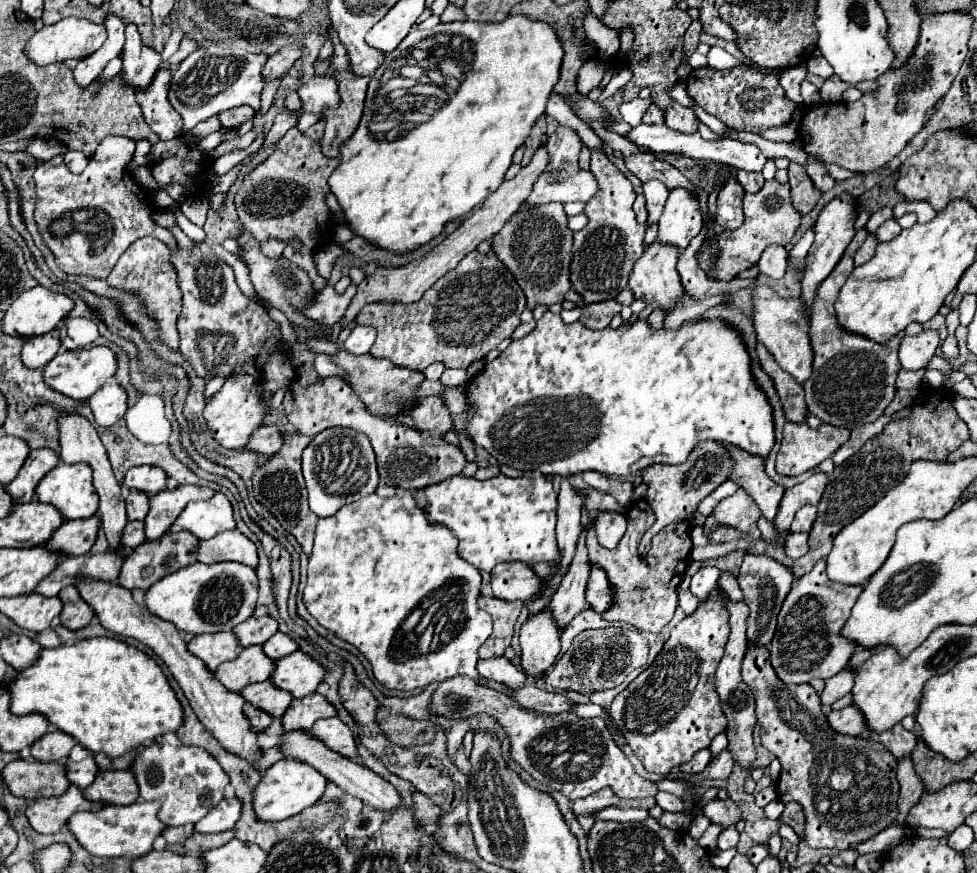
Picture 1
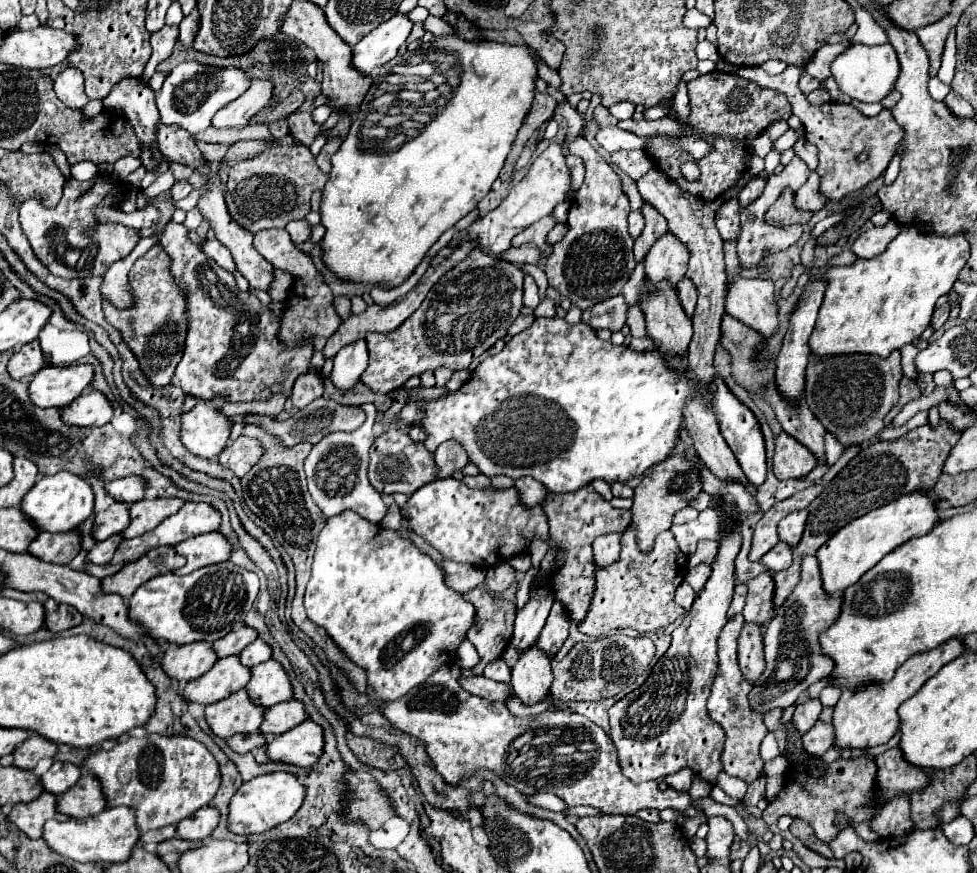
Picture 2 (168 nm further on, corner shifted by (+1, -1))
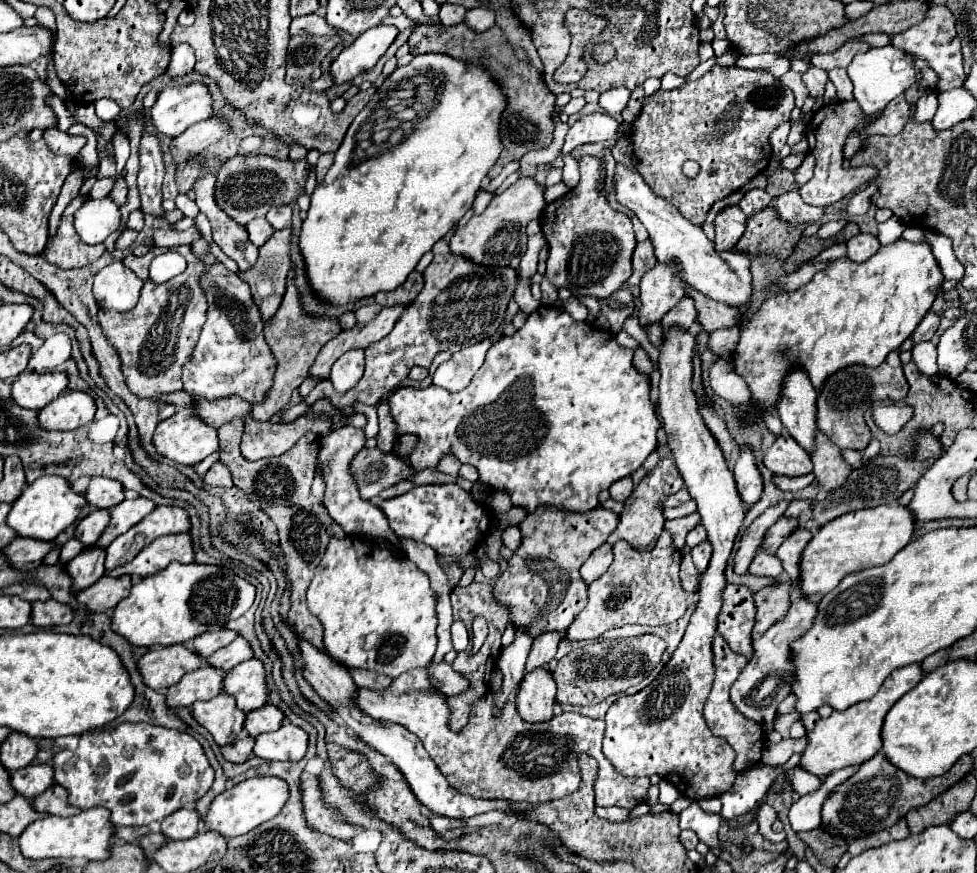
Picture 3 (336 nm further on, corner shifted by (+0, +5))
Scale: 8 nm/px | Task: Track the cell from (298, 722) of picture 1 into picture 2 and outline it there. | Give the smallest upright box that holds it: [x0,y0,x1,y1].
[261,699,307,735]

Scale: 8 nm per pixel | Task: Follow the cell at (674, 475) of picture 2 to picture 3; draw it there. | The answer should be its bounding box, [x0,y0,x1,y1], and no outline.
[608,457,684,551]

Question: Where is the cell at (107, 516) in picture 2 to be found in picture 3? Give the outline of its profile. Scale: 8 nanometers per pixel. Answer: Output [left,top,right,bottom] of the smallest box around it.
[76,511,110,545]

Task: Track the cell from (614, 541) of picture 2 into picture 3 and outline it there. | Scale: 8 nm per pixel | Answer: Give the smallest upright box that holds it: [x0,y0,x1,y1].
[580,543,612,585]

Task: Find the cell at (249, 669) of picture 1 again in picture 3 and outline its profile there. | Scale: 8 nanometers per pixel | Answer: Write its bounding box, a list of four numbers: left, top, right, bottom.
[166,665,224,707]

